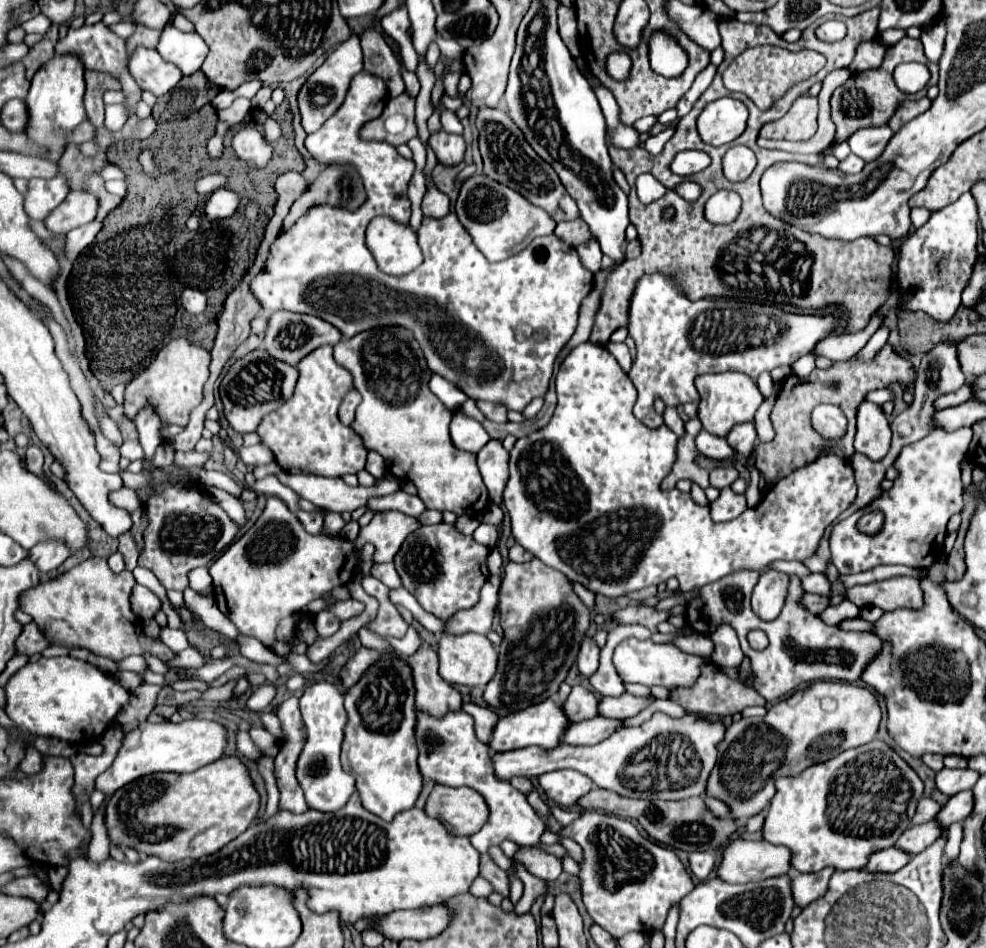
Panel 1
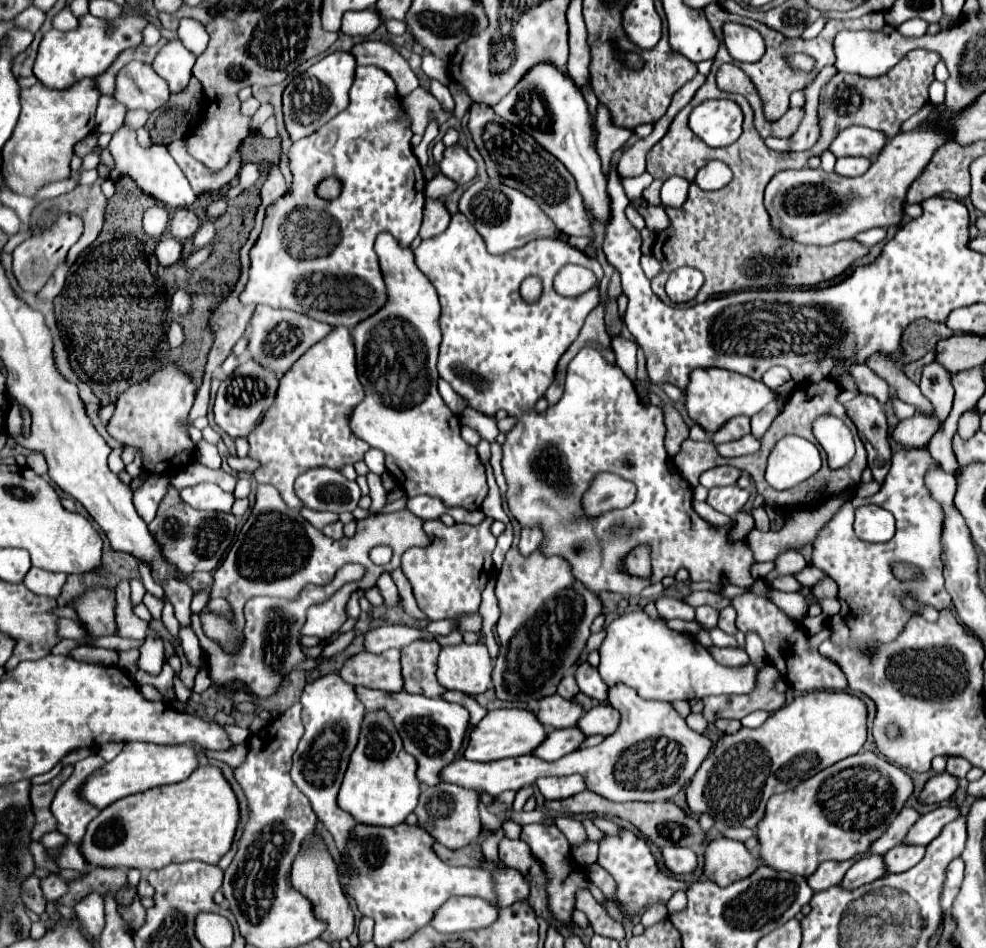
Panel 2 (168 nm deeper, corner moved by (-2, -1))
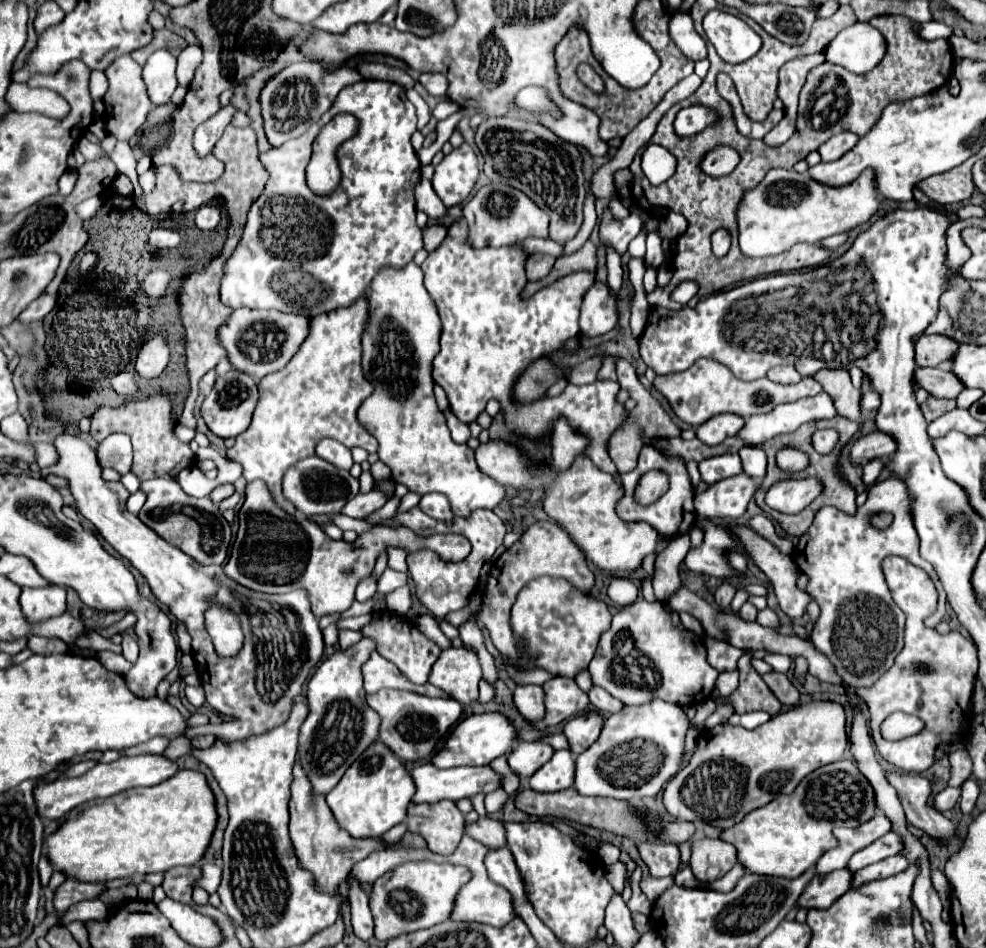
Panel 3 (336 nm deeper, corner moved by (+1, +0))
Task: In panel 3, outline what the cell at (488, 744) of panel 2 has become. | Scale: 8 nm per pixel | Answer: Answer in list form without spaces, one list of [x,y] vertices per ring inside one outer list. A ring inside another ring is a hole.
[[[471,714],[463,718],[449,738],[445,740],[443,748],[429,758],[429,764],[437,768],[453,768],[453,766],[485,766],[497,756],[503,756],[511,750],[511,742],[515,740],[515,728],[509,724],[509,720],[503,714]]]

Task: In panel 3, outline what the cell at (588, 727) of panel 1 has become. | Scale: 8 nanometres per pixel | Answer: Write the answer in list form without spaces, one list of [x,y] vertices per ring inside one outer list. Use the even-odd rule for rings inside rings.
[[[521,742],[515,746],[509,756],[507,764],[519,778],[529,778],[537,772],[549,758],[553,756],[553,748],[541,742]]]

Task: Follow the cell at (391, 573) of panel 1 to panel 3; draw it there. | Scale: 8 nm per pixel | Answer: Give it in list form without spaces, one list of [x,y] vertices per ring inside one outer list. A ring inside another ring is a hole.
[[[387,568],[387,570],[383,572],[383,576],[379,578],[379,592],[387,594],[387,592],[393,592],[393,590],[397,590],[397,588],[401,588],[401,586],[407,586],[407,584],[409,584],[409,576],[407,576],[407,574],[395,572],[395,570]]]

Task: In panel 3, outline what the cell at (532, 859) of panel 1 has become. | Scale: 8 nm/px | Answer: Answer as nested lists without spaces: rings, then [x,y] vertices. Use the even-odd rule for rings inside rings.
[[[479,818],[477,822],[465,824],[465,834],[471,836],[473,840],[485,844],[487,848],[503,848],[505,842],[505,830],[499,820],[493,818]]]

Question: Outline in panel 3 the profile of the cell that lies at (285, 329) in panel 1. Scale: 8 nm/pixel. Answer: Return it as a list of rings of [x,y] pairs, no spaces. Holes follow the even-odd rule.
[[[237,308],[225,320],[225,326],[217,330],[221,346],[225,346],[227,360],[235,370],[251,374],[253,378],[263,378],[271,372],[277,372],[287,366],[295,356],[299,346],[309,334],[309,318],[299,314],[285,314],[279,310],[251,310]]]

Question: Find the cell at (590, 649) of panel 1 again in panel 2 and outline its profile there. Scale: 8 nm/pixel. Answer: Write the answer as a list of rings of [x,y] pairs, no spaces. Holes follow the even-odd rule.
[[[588,661],[578,665],[578,669],[576,669],[576,683],[578,683],[580,691],[586,693],[588,697],[598,699],[598,701],[606,701],[606,689],[608,687],[602,681],[598,669],[596,667],[592,669],[592,665]]]

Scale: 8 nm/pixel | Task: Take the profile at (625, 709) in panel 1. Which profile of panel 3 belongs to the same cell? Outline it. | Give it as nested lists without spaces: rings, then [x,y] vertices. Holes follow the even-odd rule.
[[[597,712],[581,714],[577,718],[571,718],[563,728],[571,754],[577,756],[583,750],[587,750],[599,738],[601,728],[603,728],[603,718]]]

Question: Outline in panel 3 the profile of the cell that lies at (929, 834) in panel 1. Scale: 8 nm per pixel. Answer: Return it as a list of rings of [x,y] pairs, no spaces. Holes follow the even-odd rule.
[[[893,856],[893,858],[885,858],[877,864],[871,864],[871,866],[865,866],[863,870],[855,872],[853,874],[853,882],[851,882],[851,888],[859,888],[871,880],[879,880],[879,878],[889,878],[889,876],[895,876],[903,870],[907,870],[909,862],[903,858],[903,856]]]

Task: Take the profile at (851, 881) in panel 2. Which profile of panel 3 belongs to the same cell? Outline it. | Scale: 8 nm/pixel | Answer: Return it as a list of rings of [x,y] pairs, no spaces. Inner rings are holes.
[[[845,868],[833,870],[833,874],[825,874],[825,876],[815,874],[815,878],[809,882],[805,892],[797,900],[797,906],[807,910],[829,908],[837,898],[841,898],[851,888],[851,878],[853,874]]]

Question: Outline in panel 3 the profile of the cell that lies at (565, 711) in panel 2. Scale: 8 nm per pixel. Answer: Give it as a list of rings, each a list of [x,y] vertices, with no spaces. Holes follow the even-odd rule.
[[[517,686],[513,692],[513,702],[519,714],[527,720],[543,718],[545,704],[543,704],[543,688],[541,686]]]

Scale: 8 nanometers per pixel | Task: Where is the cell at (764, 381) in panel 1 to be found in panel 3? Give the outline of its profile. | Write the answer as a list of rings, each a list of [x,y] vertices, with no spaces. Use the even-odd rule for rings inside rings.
[[[777,366],[767,372],[767,378],[779,384],[797,384],[801,380],[801,374],[793,366]]]

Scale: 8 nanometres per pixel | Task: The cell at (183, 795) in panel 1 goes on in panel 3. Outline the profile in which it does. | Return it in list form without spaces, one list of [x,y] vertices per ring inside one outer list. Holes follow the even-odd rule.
[[[179,770],[157,786],[125,790],[71,810],[65,822],[45,838],[45,856],[57,872],[79,882],[145,876],[199,862],[211,842],[215,824],[215,798],[205,776],[193,770]]]

